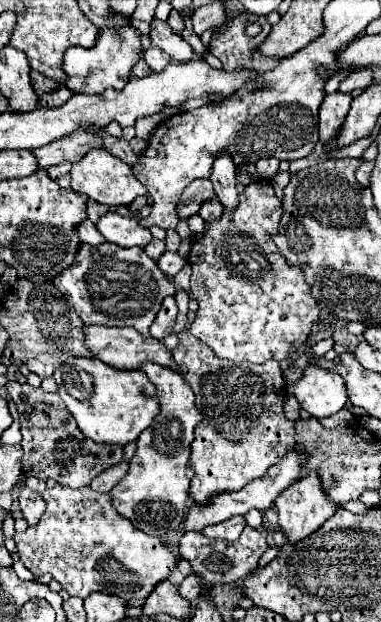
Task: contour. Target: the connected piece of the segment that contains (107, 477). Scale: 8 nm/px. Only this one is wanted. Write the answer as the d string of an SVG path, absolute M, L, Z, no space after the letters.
M119 462L115 466L103 470L99 476L95 476L89 482L89 488L95 492L109 492L125 474L127 474L127 462Z

